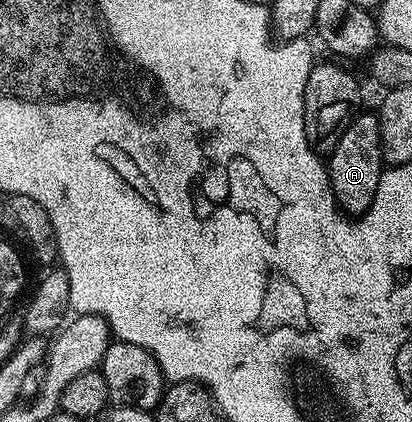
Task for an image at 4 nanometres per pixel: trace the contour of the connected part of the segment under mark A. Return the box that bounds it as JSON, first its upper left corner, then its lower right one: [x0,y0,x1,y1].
[327,111,383,218]

